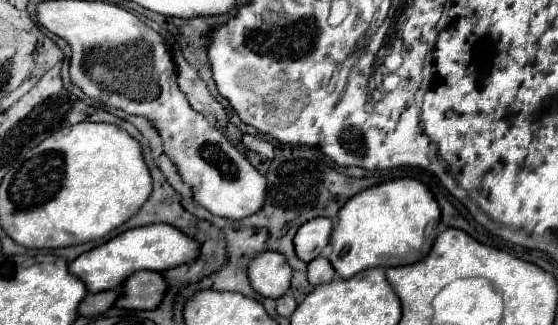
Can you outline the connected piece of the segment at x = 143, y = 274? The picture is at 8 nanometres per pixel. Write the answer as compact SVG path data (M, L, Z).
M139 271L133 273L125 285L119 301L115 303L121 309L157 309L167 293L167 281L157 271Z

